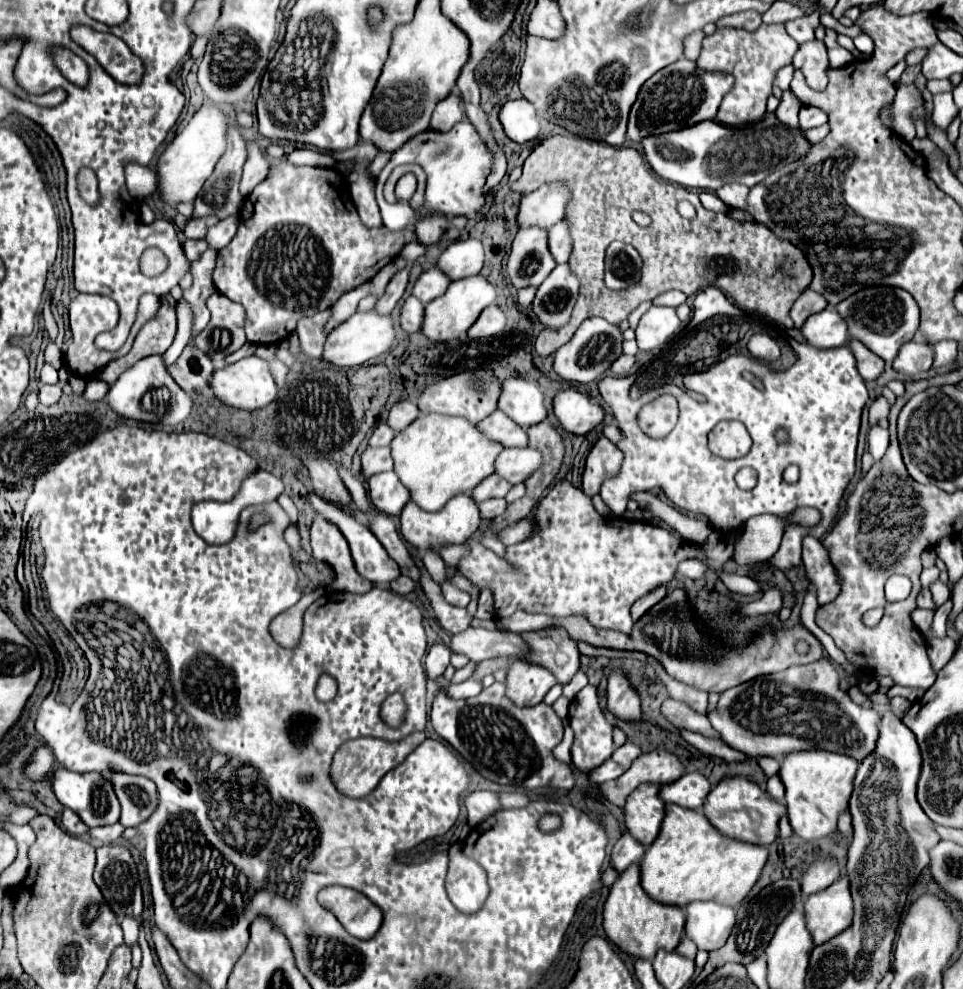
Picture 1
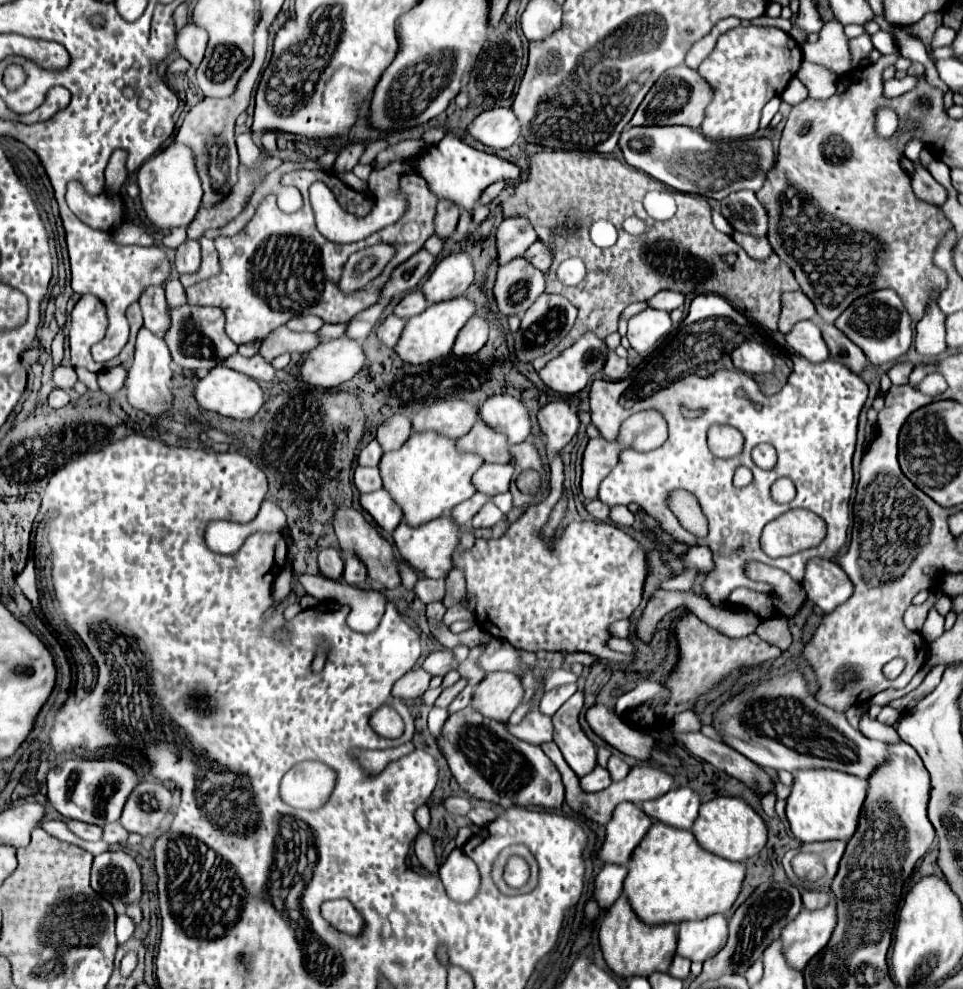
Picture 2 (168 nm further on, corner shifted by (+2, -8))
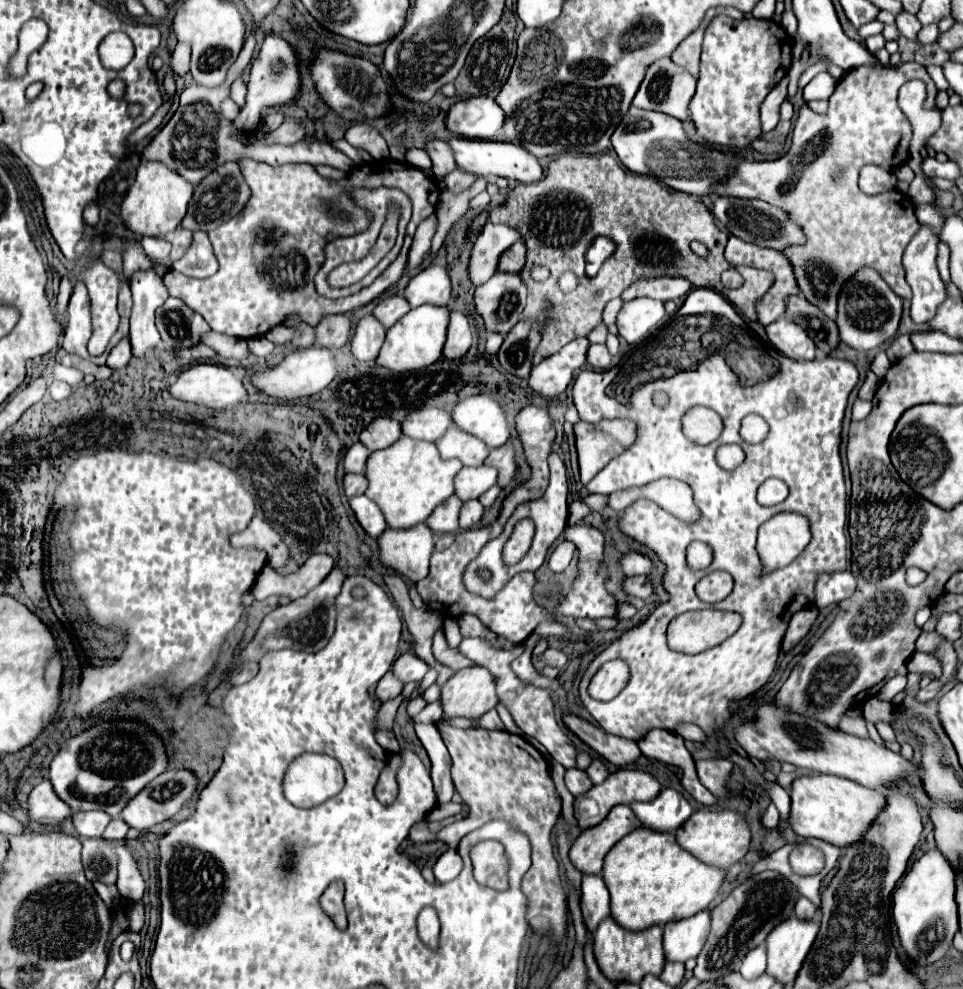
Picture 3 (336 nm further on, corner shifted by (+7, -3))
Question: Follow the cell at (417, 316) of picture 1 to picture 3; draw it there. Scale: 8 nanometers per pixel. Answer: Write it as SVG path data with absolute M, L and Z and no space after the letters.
M368 314L356 324L356 332L352 336L352 354L358 360L374 360L384 344L386 328L376 322L376 316Z

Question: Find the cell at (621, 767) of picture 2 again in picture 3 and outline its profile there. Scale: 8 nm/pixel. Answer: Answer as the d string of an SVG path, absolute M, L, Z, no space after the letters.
M594 758L594 762L590 764L590 768L588 768L586 772L588 772L588 776L590 776L590 780L592 780L594 784L604 782L604 780L608 778L608 774L610 774L610 770L608 770L608 766L604 764L602 758Z

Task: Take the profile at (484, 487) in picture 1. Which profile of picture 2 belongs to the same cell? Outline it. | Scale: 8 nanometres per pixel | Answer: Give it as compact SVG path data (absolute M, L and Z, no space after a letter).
M475 493L471 499L467 499L467 501L459 503L459 505L455 505L455 507L453 507L453 511L451 511L453 523L455 523L455 525L459 525L459 527L469 525L471 517L473 517L473 515L483 507L483 503L487 503L489 499L491 499L491 497L487 497L487 495Z

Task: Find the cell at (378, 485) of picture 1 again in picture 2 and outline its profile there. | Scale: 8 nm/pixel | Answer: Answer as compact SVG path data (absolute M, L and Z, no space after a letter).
M385 489L361 495L359 503L373 517L373 521L387 533L391 533L401 523L401 509L393 503Z

